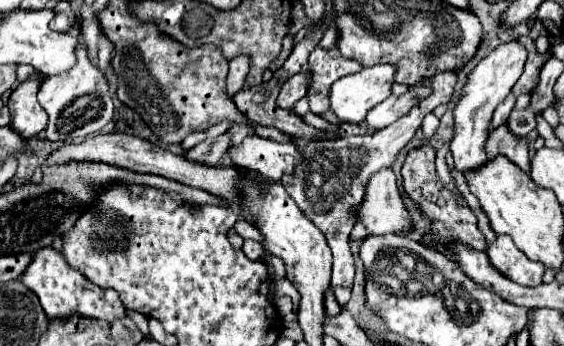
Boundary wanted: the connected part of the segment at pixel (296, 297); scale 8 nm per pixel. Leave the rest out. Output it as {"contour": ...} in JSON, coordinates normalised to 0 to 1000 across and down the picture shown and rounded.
{"contour":[[[500,803],[500,809],[493,809],[493,815],[482,821],[482,855],[486,861],[493,861],[493,855],[514,855],[520,873],[520,902],[525,905],[528,899],[534,855],[528,838],[507,803]]]}

